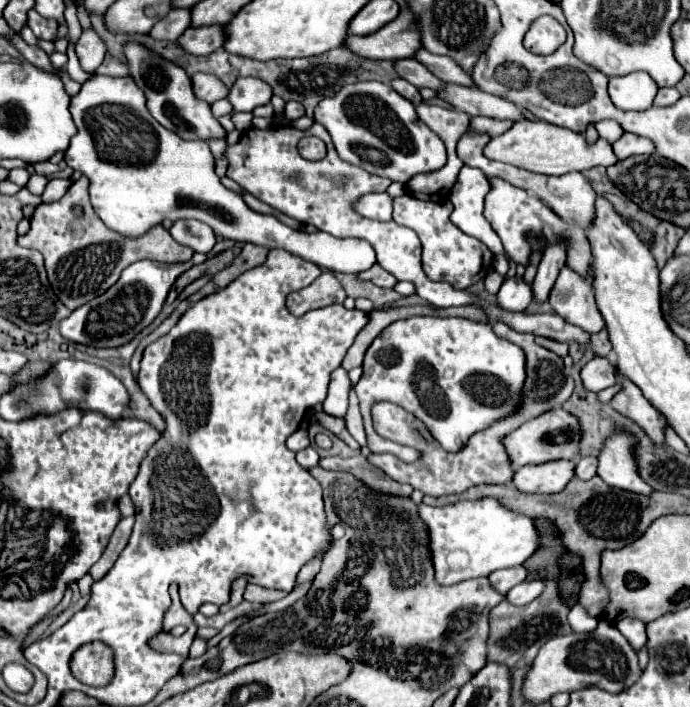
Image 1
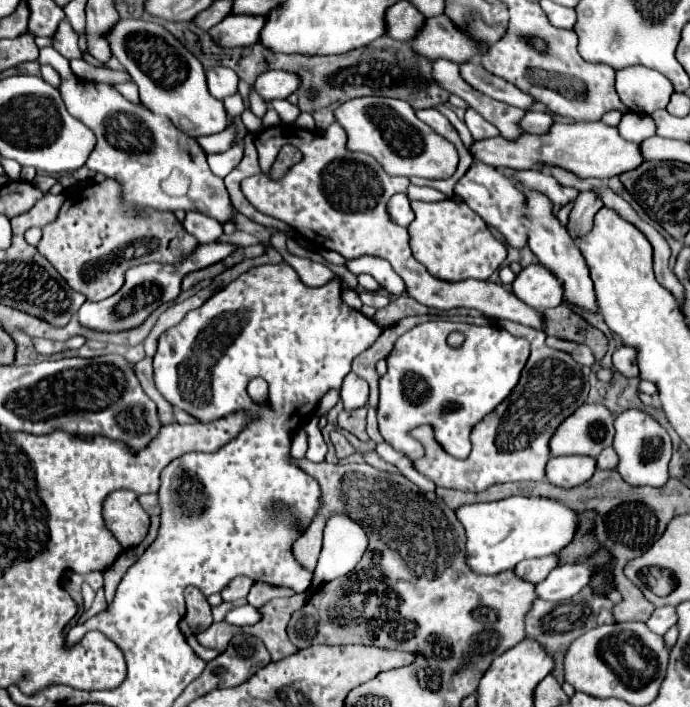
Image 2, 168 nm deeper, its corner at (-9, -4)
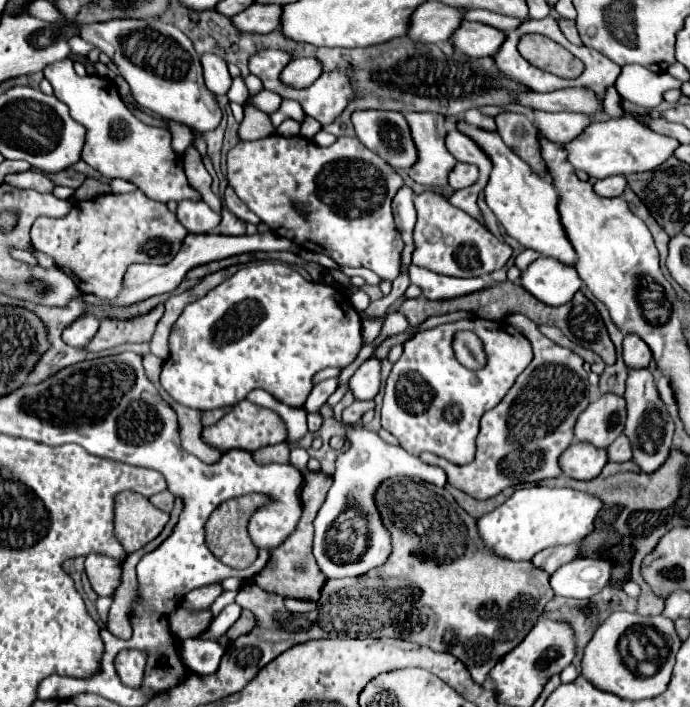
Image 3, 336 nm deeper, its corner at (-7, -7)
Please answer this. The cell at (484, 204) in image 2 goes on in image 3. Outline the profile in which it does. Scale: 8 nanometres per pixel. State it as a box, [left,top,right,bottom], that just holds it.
[449,164,479,190]

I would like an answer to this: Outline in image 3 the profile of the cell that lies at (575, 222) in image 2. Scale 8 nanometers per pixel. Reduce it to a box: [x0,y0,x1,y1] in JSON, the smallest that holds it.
[593,176,627,198]

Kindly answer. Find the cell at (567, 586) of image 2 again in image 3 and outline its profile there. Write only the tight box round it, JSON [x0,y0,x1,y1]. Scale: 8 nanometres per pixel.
[551,558,611,598]

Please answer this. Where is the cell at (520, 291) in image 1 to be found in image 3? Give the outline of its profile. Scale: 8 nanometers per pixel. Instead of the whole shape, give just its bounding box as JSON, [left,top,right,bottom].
[521,258,581,306]

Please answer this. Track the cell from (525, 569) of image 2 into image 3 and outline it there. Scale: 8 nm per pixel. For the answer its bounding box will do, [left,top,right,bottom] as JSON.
[533,544,579,574]

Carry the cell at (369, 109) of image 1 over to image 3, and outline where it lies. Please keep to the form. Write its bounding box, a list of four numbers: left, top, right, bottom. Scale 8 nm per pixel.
[351,110,417,170]

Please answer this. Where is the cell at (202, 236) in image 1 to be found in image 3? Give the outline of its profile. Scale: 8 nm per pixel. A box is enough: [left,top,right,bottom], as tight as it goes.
[177,202,221,234]

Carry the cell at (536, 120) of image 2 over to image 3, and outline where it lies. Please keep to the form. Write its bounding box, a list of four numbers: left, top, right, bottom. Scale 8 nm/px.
[535,112,589,142]

